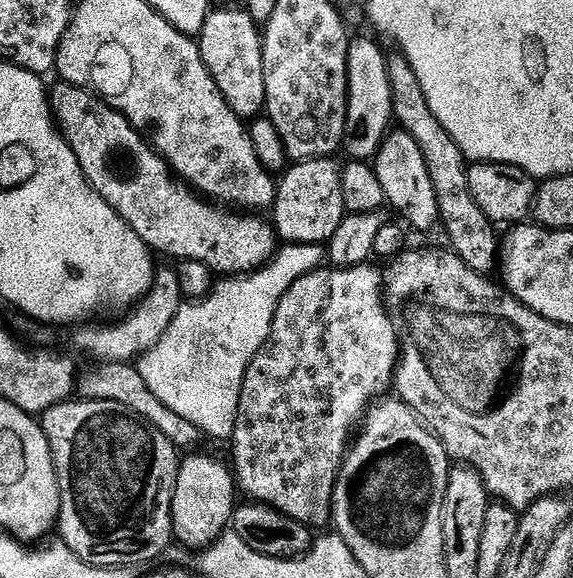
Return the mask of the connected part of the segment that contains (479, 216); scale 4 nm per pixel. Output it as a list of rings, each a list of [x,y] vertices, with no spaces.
[[[396,52],[396,55],[388,58],[388,75],[393,119],[401,129],[414,136],[414,144],[418,144],[418,148],[422,148],[422,156],[426,156],[426,168],[430,168],[430,180],[434,184],[436,203],[440,209],[440,222],[448,233],[447,245],[451,253],[457,254],[474,272],[491,275],[491,270],[495,271],[498,266],[501,243],[498,241],[498,234],[496,238],[497,227],[485,216],[482,208],[474,204],[474,196],[470,196],[469,163],[464,153],[458,148],[454,136],[450,136],[446,128],[442,128],[438,116],[430,112],[430,104],[418,84],[416,73],[408,65],[408,59],[403,53]]]

